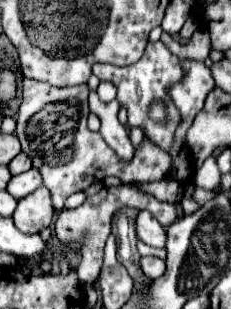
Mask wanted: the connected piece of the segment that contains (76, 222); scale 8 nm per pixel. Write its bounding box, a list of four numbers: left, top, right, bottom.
[56,185,178,289]

